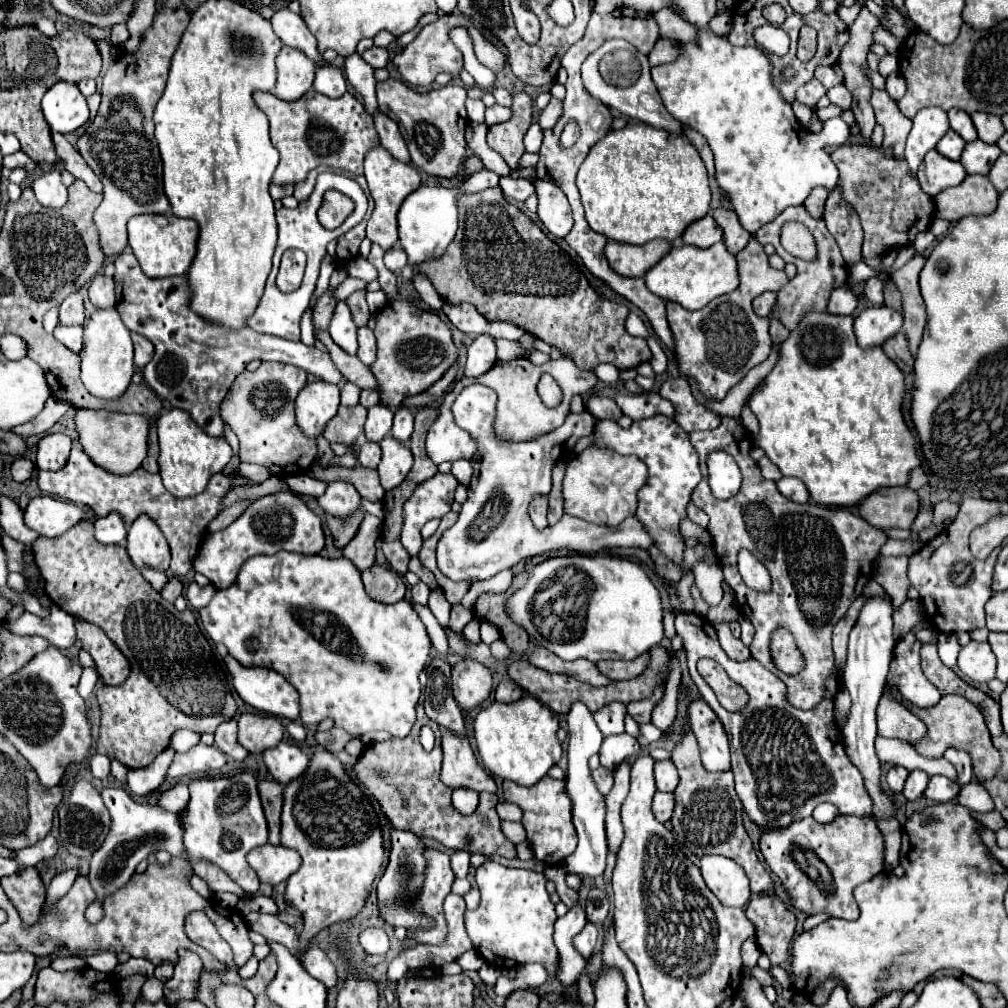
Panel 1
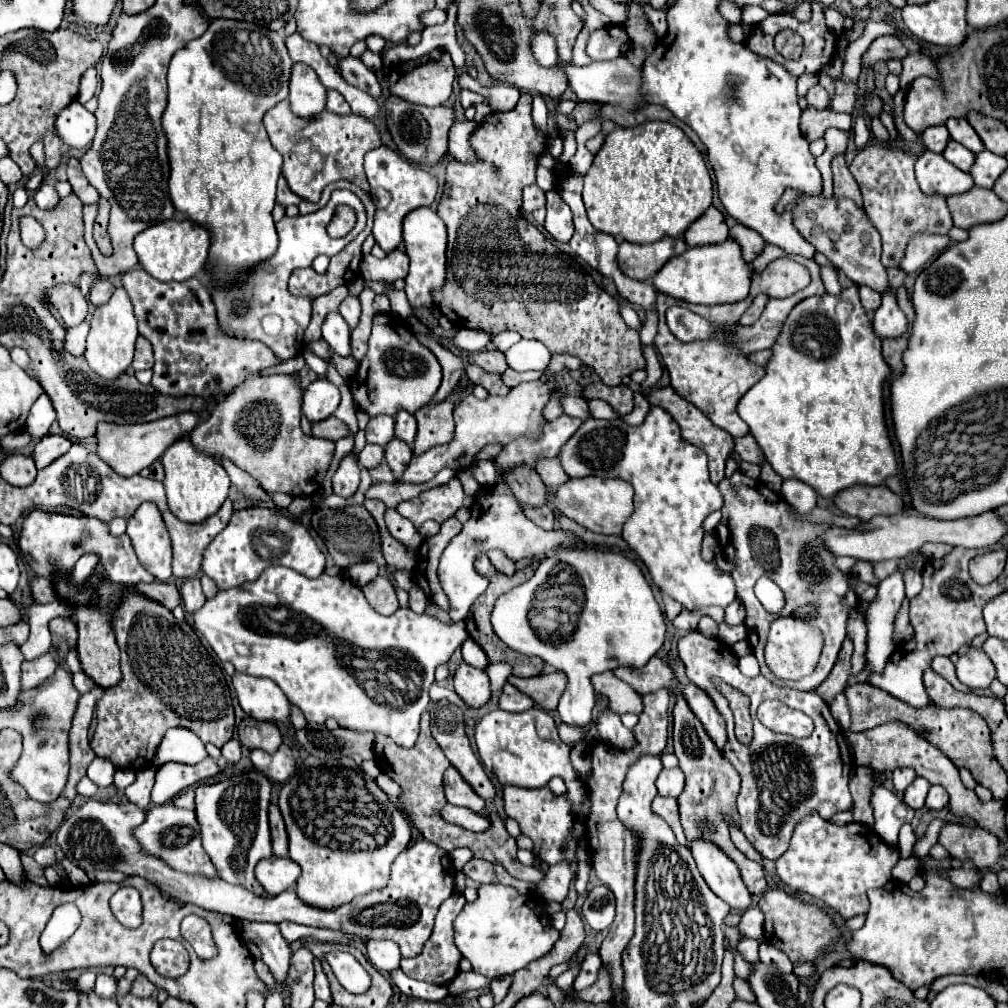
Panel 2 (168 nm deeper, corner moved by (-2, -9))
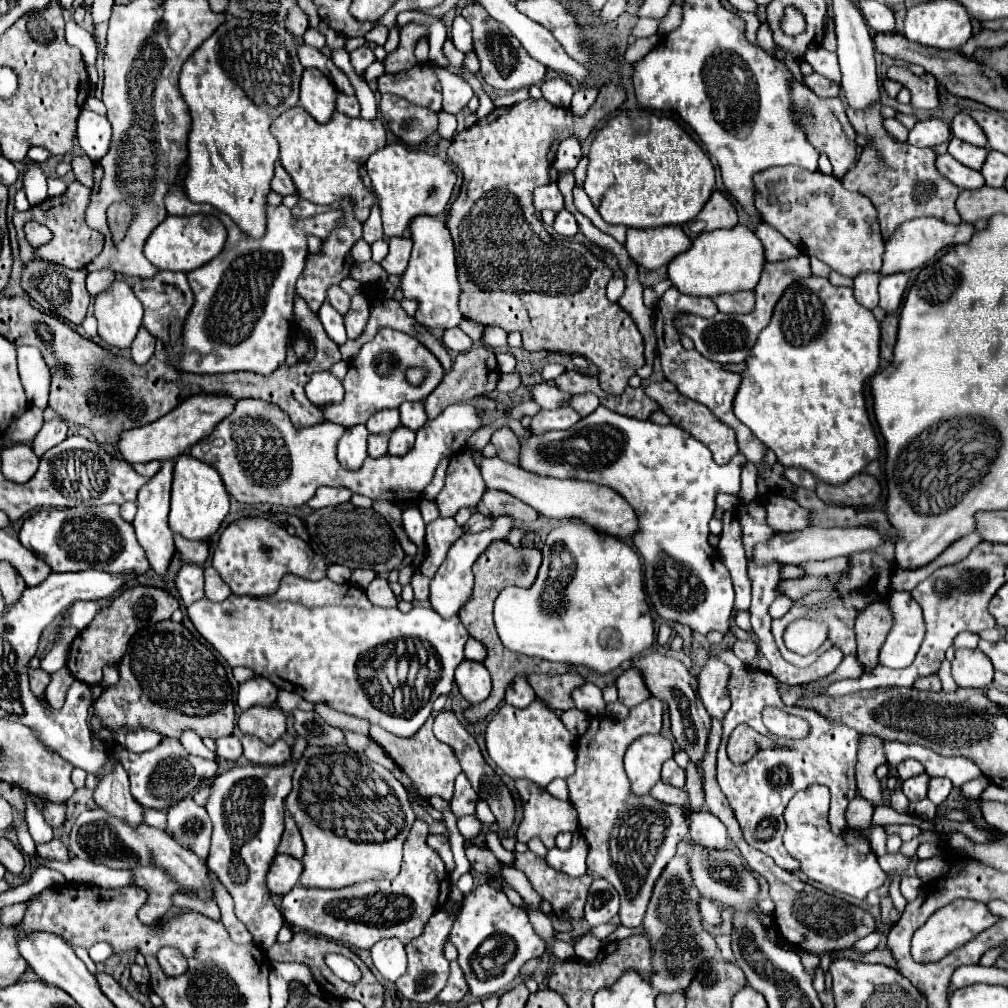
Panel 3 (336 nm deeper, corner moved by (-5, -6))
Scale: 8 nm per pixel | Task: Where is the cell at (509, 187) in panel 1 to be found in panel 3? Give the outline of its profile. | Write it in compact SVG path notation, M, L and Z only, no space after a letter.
M548 183L544 187L538 187L534 191L534 207L536 207L536 211L552 209L554 213L558 213L564 207L564 197L558 191L558 185L556 183Z

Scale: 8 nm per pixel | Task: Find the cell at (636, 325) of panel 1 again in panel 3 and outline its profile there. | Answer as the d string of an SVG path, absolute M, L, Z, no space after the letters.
M612 277L608 281L608 299L618 301L622 293L624 293L624 279L622 277Z

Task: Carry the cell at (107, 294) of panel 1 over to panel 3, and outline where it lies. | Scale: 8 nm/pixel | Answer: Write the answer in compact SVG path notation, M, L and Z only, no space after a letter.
M102 269L102 271L88 273L88 279L86 279L88 293L90 293L92 297L96 297L96 295L98 295L100 291L104 291L112 281L114 281L114 271L110 271L110 269Z

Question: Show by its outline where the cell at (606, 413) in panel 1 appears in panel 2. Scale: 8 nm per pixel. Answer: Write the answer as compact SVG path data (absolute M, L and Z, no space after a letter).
M567 396L561 400L563 402L563 410L567 416L575 416L575 418L581 418L583 422L591 418L591 412L589 412L589 404L585 398L575 398L575 396Z

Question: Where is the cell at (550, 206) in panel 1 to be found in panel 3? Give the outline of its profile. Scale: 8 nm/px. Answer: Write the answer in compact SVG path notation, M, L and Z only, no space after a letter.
M562 209L558 215L556 215L556 221L554 221L554 229L558 235L564 235L564 237L572 237L578 233L578 225L576 225L576 219L570 211Z

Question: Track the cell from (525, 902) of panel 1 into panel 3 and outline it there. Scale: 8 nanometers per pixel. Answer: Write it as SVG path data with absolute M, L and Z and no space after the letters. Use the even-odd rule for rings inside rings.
M488 883L476 887L474 891L470 891L464 897L464 907L450 931L450 941L458 949L458 965L464 971L464 977L468 983L468 993L474 999L502 995L504 991L510 989L510 983L520 977L520 969L524 967L524 963L528 963L530 959L542 957L546 951L546 941L542 937L538 937L538 933L532 929L532 923L530 923L526 911L514 907L502 891L490 887ZM490 937L496 939L496 949L490 951L486 957L494 957L494 967L490 971L484 969L484 973L488 973L488 975L482 977L476 973L474 965L480 965L480 961L482 961L482 957L478 955L478 947Z

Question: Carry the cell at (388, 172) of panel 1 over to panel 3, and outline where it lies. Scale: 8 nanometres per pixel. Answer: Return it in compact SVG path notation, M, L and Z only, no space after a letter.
M388 143L386 147L370 155L370 159L366 161L366 169L378 195L386 237L404 235L410 221L418 215L436 217L444 213L456 183L456 173L450 163L428 151L406 147L404 143Z

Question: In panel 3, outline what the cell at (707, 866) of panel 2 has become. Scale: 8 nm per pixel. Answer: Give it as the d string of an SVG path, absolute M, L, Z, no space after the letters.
M708 811L690 813L690 835L692 839L708 849L728 849L728 833L724 823Z

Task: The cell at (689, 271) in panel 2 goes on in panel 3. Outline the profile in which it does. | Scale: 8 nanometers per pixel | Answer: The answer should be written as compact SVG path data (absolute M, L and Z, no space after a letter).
M738 223L732 229L700 233L688 251L672 259L672 263L668 265L668 279L680 293L714 297L720 293L754 289L754 285L760 279L764 263L766 263L764 249L756 233L750 231L746 225Z

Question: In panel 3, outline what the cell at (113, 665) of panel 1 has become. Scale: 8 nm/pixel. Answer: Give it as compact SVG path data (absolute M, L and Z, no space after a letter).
M142 585L124 589L118 597L112 599L112 605L102 613L98 613L94 621L72 641L66 667L78 681L84 681L86 685L98 685L102 681L102 667L106 663L118 663L122 659L134 633L162 619L170 619L170 615L176 609L178 609L178 601L162 589L142 587Z

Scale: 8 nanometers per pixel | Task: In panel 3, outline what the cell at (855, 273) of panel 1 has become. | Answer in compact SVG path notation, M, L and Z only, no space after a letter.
M810 275L790 285L772 319L746 357L742 385L734 397L734 415L776 453L784 467L802 467L818 481L840 485L878 459L880 447L864 403L864 383L880 363L880 325L872 311L858 305L850 287L834 287L828 279Z

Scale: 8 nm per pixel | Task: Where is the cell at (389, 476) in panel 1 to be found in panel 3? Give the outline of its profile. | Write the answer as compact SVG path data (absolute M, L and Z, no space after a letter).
M400 425L390 435L390 449L388 449L388 453L390 455L404 455L404 453L408 453L408 449L414 445L414 437L416 437L414 431L410 431L410 429Z

